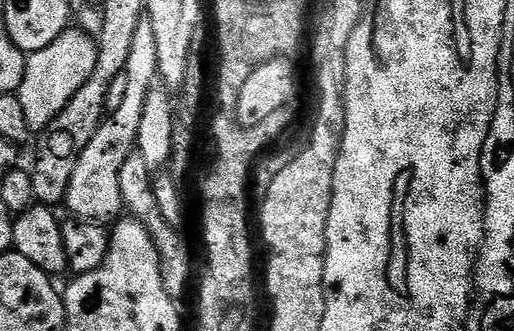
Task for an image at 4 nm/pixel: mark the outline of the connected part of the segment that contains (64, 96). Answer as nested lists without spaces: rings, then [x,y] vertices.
[[[76,26],[66,28],[63,35],[55,38],[55,42],[51,42],[51,46],[38,52],[28,53],[19,95],[23,114],[27,114],[30,129],[44,130],[52,123],[53,119],[71,102],[76,92],[93,78],[96,60],[96,39],[92,35],[80,32]]]

